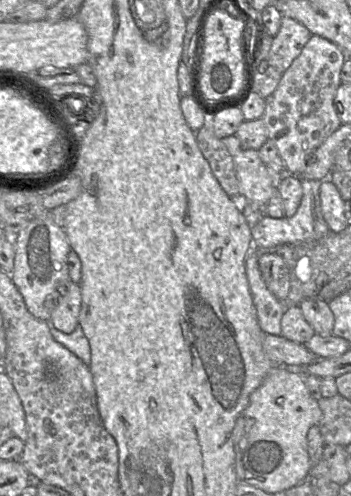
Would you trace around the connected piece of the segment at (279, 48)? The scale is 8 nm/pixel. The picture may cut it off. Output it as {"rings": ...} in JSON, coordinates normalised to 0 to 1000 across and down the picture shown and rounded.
{"rings":[[[803,32],[795,65],[778,75],[758,127],[806,147],[858,107],[889,67],[849,42]]]}

